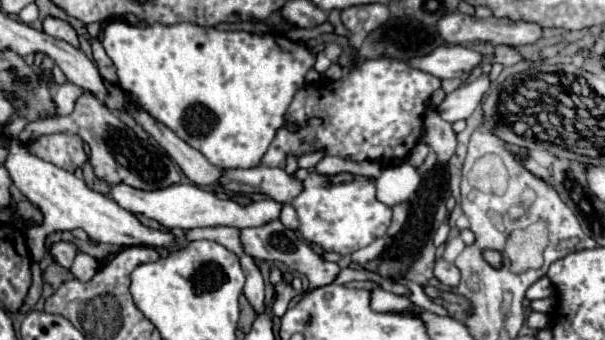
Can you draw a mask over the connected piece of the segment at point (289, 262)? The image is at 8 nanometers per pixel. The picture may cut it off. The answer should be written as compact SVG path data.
M270 220L268 224L256 226L256 228L244 228L244 230L240 230L240 240L242 240L244 250L252 258L264 260L264 262L280 262L286 268L296 270L302 276L306 276L308 284L310 284L310 290L330 284L334 280L334 276L338 274L338 270L340 270L338 264L320 258L304 240L298 240L298 236L292 230L288 230L280 220Z

